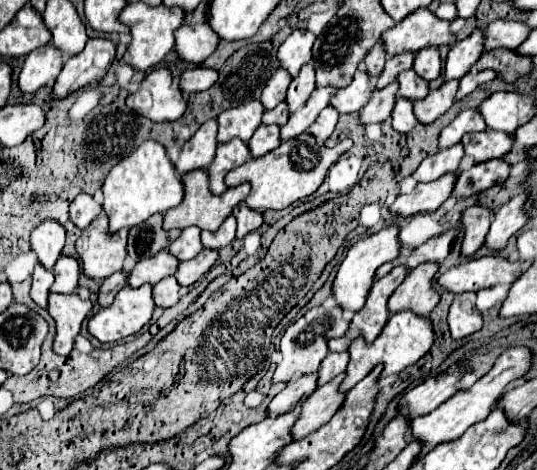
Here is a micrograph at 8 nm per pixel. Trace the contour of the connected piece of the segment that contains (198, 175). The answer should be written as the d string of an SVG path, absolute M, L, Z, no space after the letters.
M195 169L195 171L189 171L183 175L183 185L187 189L187 197L183 197L181 205L175 207L175 209L169 209L165 213L165 221L163 221L163 229L185 229L189 225L197 225L201 229L207 229L207 231L217 231L221 227L221 223L231 215L233 207L239 203L239 201L245 201L245 197L249 195L249 189L251 189L251 183L241 183L237 187L231 187L227 189L225 193L221 195L213 195L211 189L209 189L209 171L207 169Z

